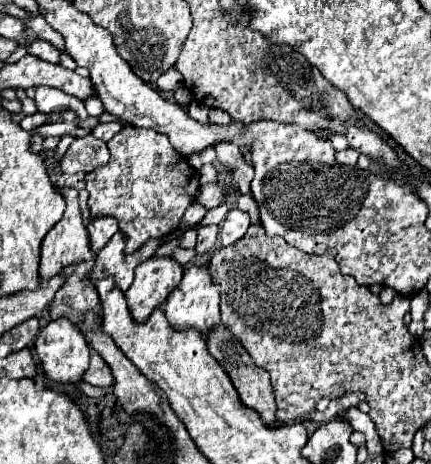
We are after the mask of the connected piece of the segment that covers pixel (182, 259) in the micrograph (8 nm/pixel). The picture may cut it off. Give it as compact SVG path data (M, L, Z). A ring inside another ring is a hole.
M178 247L178 249L172 253L172 257L174 257L180 265L188 265L190 261L194 261L196 249L184 249L184 247Z

